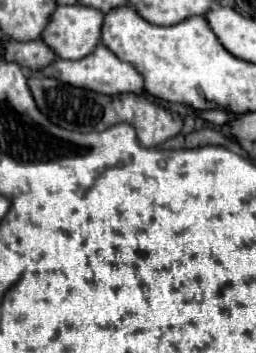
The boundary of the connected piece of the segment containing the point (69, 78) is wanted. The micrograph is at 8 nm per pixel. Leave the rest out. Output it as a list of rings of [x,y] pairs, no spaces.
[[[99,44],[99,46],[95,48],[95,52],[91,52],[91,54],[85,56],[83,60],[61,60],[61,58],[57,58],[51,66],[43,68],[41,72],[43,72],[45,76],[49,76],[49,78],[67,82],[67,84],[71,84],[71,86],[89,88],[89,90],[93,90],[93,92],[107,94],[107,96],[127,94],[127,92],[141,96],[141,94],[145,92],[143,76],[133,68],[133,64],[119,60],[119,58],[117,58],[107,46],[103,46],[103,44]]]

